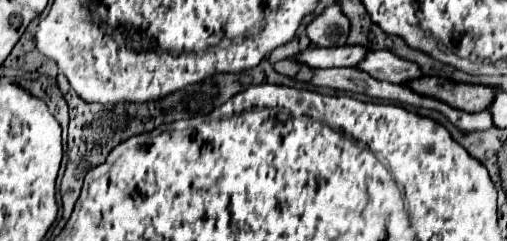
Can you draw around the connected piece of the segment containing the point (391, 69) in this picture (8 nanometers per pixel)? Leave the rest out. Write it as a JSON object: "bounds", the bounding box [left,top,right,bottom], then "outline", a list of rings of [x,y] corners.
{"bounds":[357,50,423,84],"outline":[[[373,50],[363,62],[357,64],[357,68],[369,72],[377,80],[387,80],[393,84],[405,84],[411,82],[411,78],[423,76],[421,66],[407,62],[405,58],[395,58],[391,50]]]}

